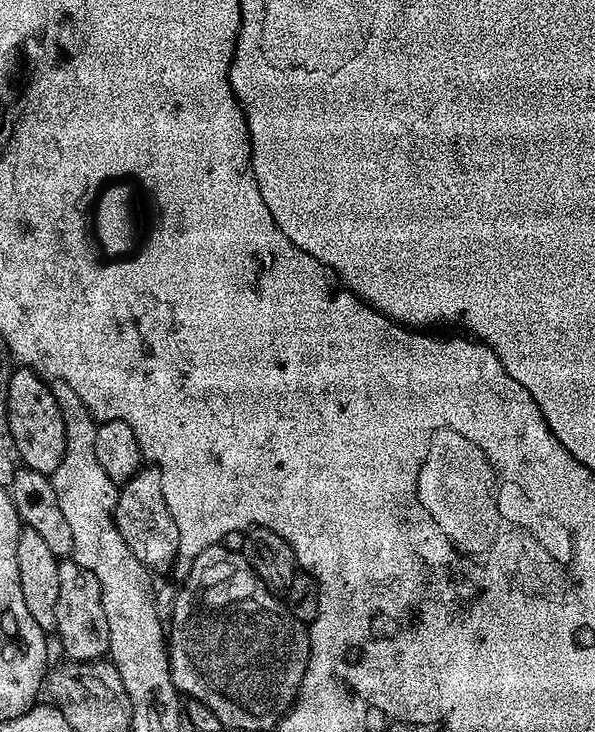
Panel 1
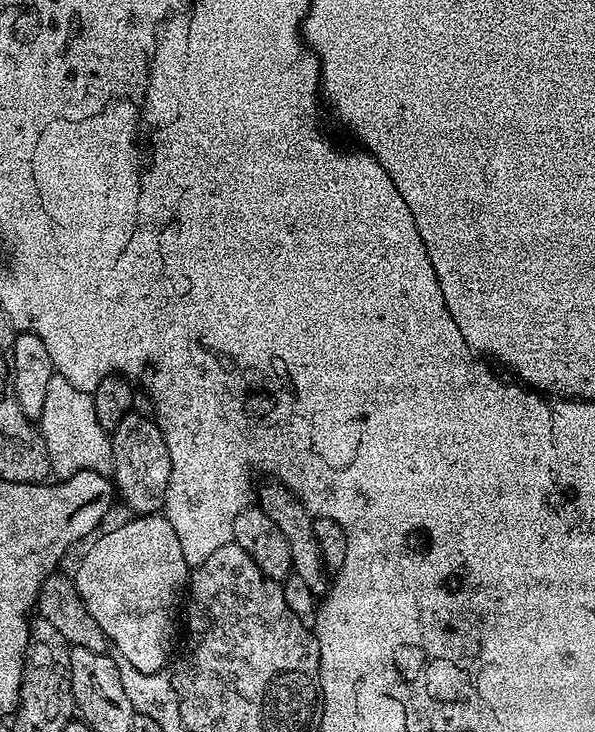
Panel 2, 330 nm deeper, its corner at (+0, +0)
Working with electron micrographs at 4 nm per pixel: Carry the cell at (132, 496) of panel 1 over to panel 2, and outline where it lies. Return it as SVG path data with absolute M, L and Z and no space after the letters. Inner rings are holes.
M133 410L124 415L118 426L111 429L112 470L111 479L119 499L129 508L129 513L141 516L151 516L159 513L165 507L168 498L168 483L170 482L170 450L166 450L166 438L162 438L162 430L156 425L155 419L139 416L139 411Z

